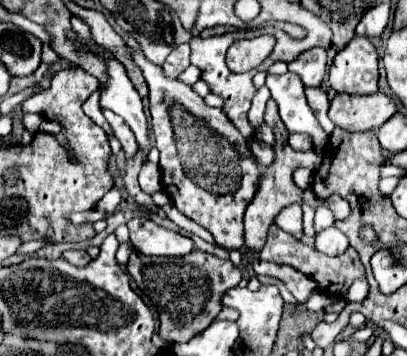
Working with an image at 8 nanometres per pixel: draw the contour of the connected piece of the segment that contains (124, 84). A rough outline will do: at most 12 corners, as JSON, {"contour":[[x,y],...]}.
{"contour":[[106,60],[110,82],[100,104],[132,128],[148,162],[152,148],[142,98],[126,70]]}

